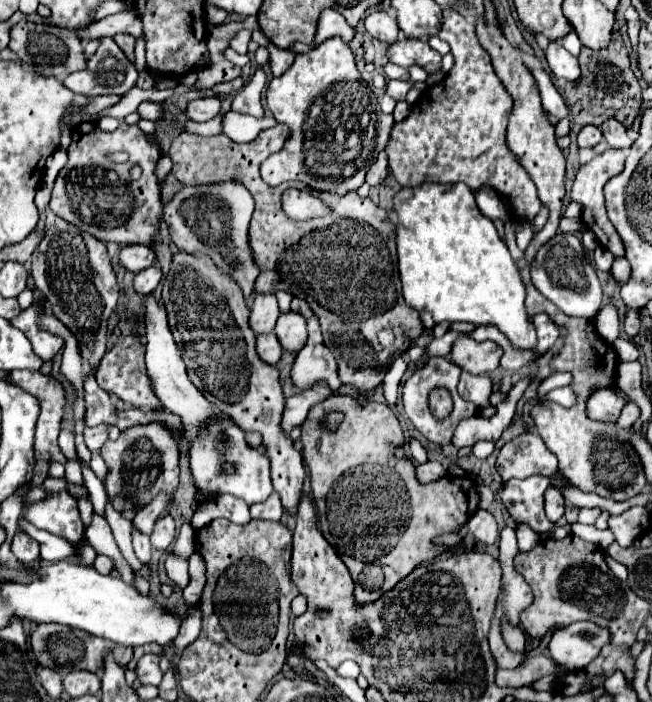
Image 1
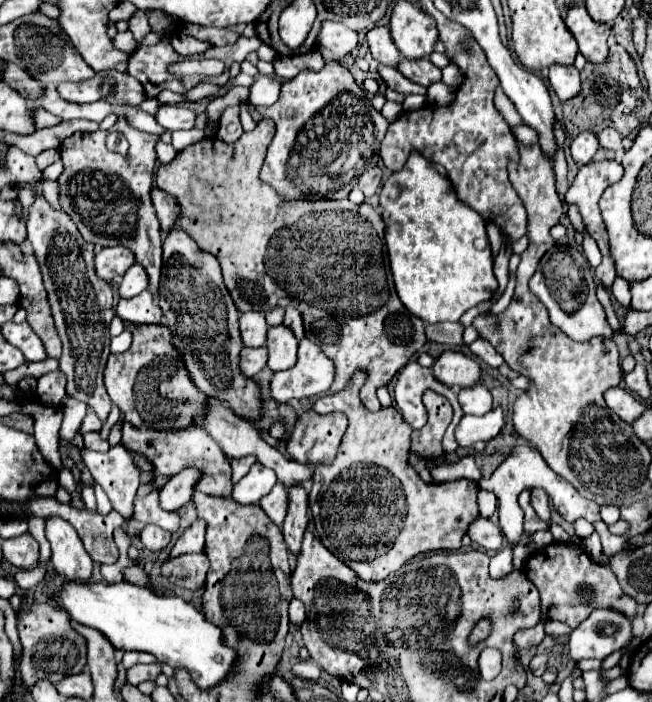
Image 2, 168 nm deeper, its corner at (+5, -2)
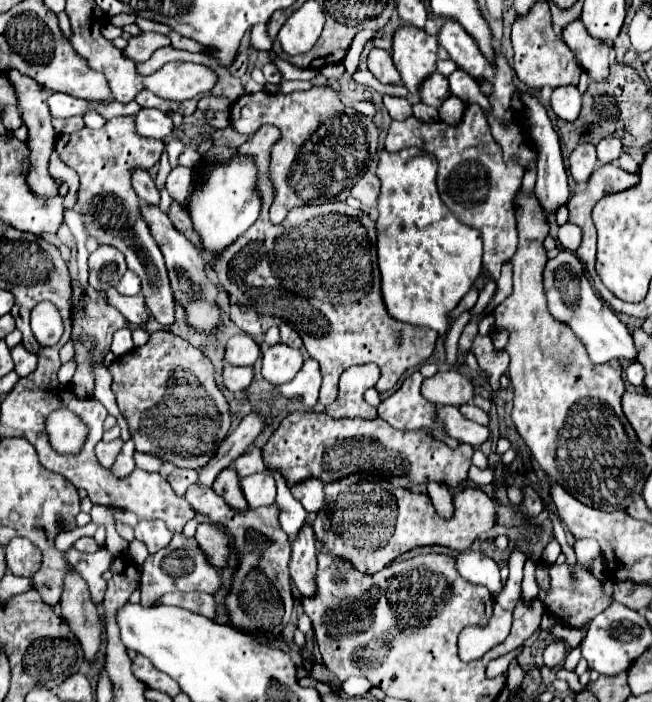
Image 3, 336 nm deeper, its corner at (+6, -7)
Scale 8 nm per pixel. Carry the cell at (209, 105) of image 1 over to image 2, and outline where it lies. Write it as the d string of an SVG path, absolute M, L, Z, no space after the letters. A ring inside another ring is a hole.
M161 105L155 119L163 129L177 131L177 129L193 129L195 127L195 113L185 105Z

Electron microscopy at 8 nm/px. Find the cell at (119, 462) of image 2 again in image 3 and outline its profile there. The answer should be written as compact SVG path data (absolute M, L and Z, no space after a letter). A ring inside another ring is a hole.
M134 440L124 442L120 456L118 456L116 464L112 466L112 472L114 472L116 476L126 476L128 472L132 472L132 470L136 468L136 466L134 466L134 452L136 452L136 448L134 448Z

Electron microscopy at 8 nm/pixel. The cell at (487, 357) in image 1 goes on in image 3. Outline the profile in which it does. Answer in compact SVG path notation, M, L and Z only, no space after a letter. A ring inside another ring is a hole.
M442 370L422 382L422 396L436 406L462 406L474 396L472 382L456 370Z

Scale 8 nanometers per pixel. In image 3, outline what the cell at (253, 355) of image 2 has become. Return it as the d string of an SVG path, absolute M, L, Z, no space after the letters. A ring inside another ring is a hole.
M224 366L222 370L222 380L224 380L224 386L230 390L230 392L242 392L250 386L254 378L254 368L248 366L248 368L232 368L232 366Z

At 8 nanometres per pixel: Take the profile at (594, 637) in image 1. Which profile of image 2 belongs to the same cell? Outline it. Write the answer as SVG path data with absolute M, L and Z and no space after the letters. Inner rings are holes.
M593 611L577 629L569 635L569 657L581 659L605 659L613 651L625 647L631 641L631 623L617 615L617 611Z

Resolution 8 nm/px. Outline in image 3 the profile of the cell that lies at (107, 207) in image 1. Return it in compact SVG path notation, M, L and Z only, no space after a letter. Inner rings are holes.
M120 116L106 120L100 130L82 128L74 134L62 134L56 142L56 152L60 154L60 160L80 176L76 208L82 214L88 234L98 238L100 244L116 246L126 256L128 268L142 282L142 294L150 314L160 324L172 326L176 302L164 258L158 244L152 240L144 218L140 216L138 196L132 192L128 176L128 168L152 168L160 160L164 144L160 140L144 140L142 136L136 136L136 132L132 132L132 120L132 116Z

